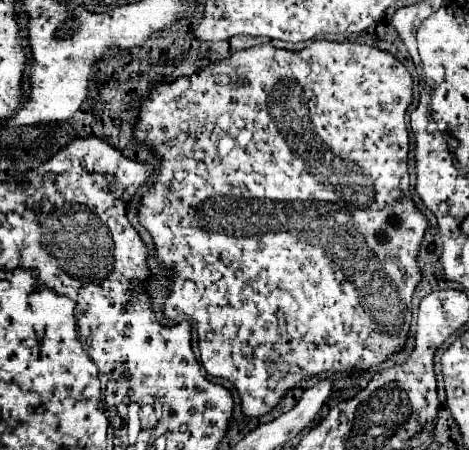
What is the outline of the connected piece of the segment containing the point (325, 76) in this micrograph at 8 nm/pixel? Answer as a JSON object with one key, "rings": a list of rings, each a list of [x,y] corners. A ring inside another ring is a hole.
{"rings":[[[316,40],[300,52],[278,50],[272,44],[256,44],[234,52],[230,58],[214,62],[210,68],[188,78],[180,76],[174,82],[160,84],[140,102],[140,116],[134,124],[134,140],[148,146],[162,158],[158,174],[152,176],[150,190],[140,198],[138,220],[152,236],[156,258],[160,262],[170,262],[174,270],[174,282],[164,304],[164,316],[172,322],[188,320],[196,324],[198,348],[206,372],[234,384],[246,416],[254,418],[272,412],[272,408],[290,390],[294,390],[302,378],[324,372],[364,372],[406,346],[412,292],[422,278],[416,258],[428,228],[426,216],[416,208],[408,194],[410,180],[406,164],[410,138],[404,118],[410,104],[410,72],[390,52],[366,44],[338,44],[326,40]],[[274,202],[280,212],[274,212]]]}

